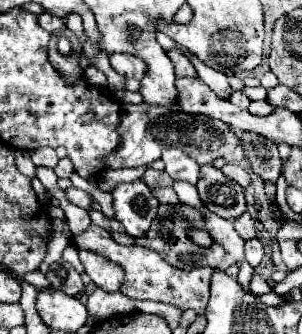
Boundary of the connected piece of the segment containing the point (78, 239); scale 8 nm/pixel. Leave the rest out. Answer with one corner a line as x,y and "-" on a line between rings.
90,225
84,233
74,237
74,245
78,249
88,249
94,251
106,259
110,259
112,263
118,263
124,267
126,271
126,279
122,285
122,293
128,295
130,299
150,299
150,301
162,301
162,303
170,303
178,309
194,309
198,315
204,313
206,305
208,305
208,291
210,291
210,279
214,275
212,267
196,267
190,271
184,269
176,269
172,265
168,265
158,253
146,249
146,247
138,247
138,245
120,245
116,243
106,229
98,227
98,225

